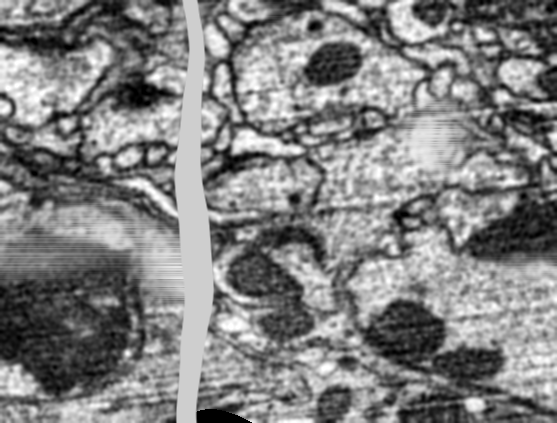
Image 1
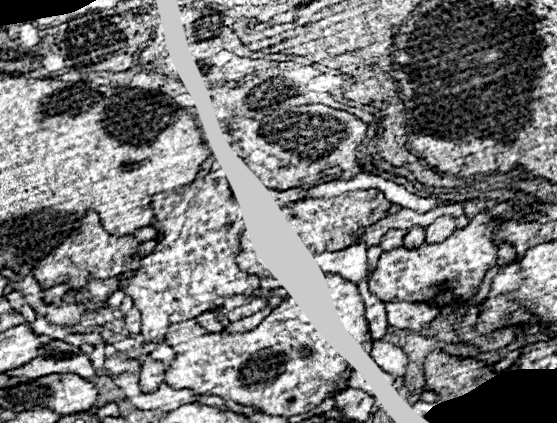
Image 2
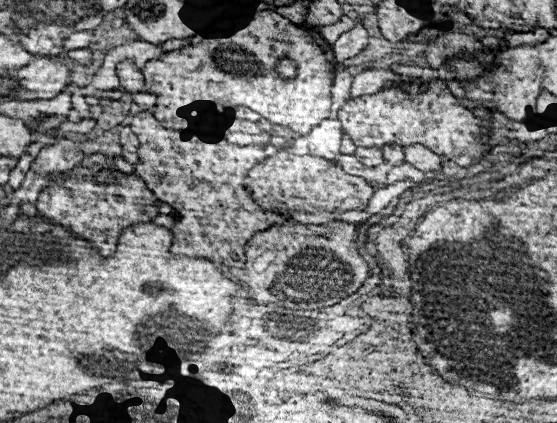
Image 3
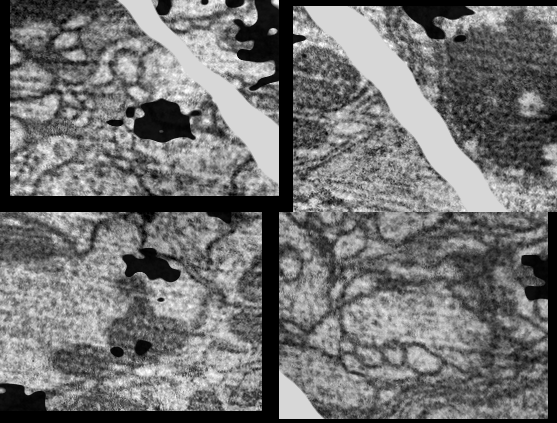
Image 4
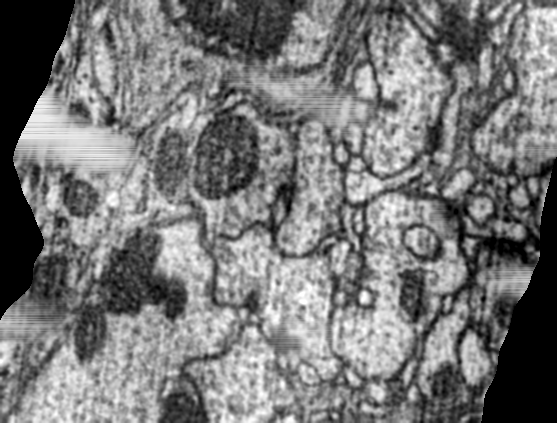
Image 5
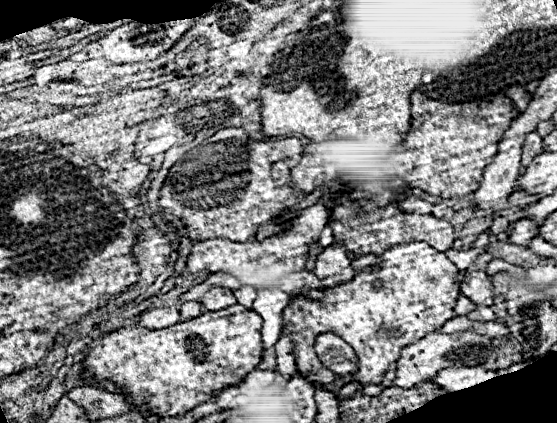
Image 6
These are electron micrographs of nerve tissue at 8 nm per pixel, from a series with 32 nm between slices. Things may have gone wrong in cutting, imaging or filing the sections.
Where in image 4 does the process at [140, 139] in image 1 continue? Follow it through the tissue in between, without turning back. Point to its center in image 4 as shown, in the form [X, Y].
[426, 313]

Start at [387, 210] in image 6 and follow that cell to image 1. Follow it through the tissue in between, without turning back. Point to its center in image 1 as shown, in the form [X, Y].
[358, 209]

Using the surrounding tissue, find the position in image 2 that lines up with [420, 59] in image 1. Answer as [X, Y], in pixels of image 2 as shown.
[178, 389]

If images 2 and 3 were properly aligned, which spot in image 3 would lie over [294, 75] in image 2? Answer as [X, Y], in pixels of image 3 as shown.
[312, 339]

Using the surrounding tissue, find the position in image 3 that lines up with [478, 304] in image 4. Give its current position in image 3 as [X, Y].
[480, 103]

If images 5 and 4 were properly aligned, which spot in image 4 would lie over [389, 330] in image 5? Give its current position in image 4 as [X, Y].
[206, 54]

